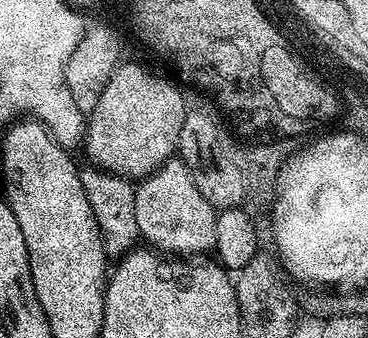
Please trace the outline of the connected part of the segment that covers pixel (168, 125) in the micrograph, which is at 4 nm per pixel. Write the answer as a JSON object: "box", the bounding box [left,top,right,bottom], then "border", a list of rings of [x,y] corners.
{"box":[84,63,188,182],"border":[[[119,63],[114,69],[108,86],[104,86],[104,94],[100,94],[100,102],[88,113],[84,149],[91,165],[104,172],[112,172],[115,176],[124,176],[131,182],[141,181],[151,176],[161,164],[175,155],[178,147],[180,126],[188,111],[182,92],[170,80],[141,68],[138,64]]]}

